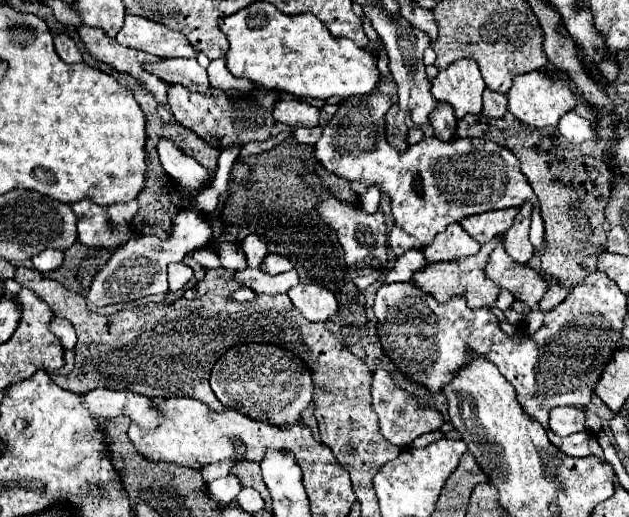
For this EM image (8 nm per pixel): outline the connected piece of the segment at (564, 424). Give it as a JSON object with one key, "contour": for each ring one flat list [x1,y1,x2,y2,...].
{"contour":[[555,407,549,413,549,427,555,435,567,437,585,431,585,415,577,407]]}

